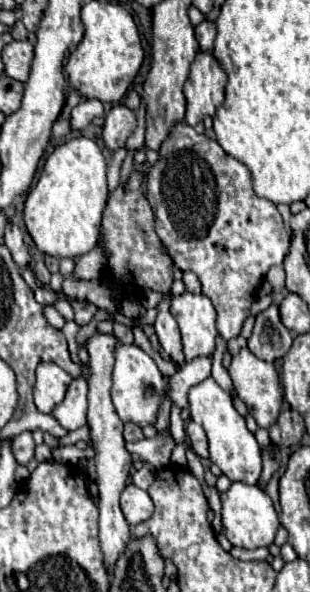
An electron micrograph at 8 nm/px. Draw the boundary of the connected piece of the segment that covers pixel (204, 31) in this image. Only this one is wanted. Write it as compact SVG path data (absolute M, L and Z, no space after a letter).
M204 19L200 25L196 25L196 39L200 43L200 51L212 51L216 39L216 23Z

